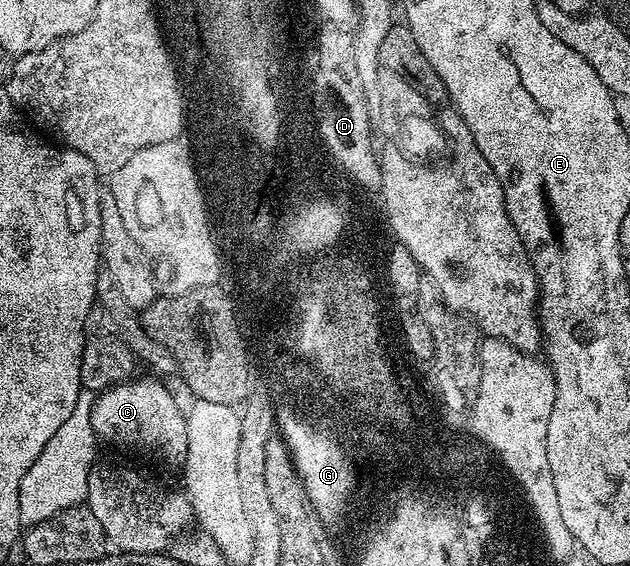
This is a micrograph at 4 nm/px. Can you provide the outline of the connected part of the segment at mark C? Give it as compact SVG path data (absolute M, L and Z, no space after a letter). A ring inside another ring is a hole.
M144 376L141 380L129 378L123 384L99 393L92 401L92 425L101 441L109 440L120 448L133 448L160 460L183 461L188 449L188 417L185 409L180 409L179 402L172 397L171 390L163 384L165 381L152 376Z

